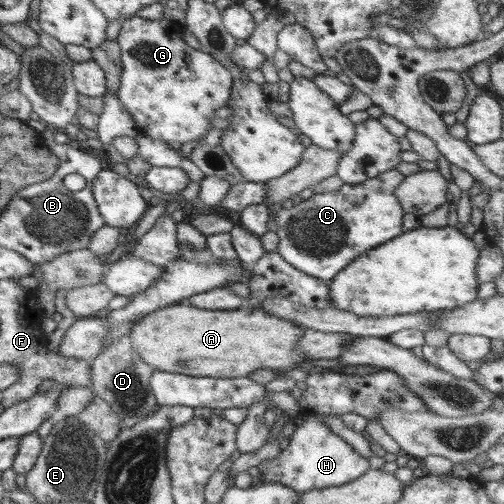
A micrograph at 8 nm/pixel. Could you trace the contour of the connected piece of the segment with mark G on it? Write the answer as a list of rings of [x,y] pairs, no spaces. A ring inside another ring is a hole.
[[[137,15],[125,19],[118,34],[117,46],[121,55],[120,86],[116,96],[134,118],[140,134],[162,142],[194,142],[206,137],[212,129],[214,112],[228,105],[233,75],[210,54],[194,50],[184,42],[184,26],[173,21],[147,20]]]

